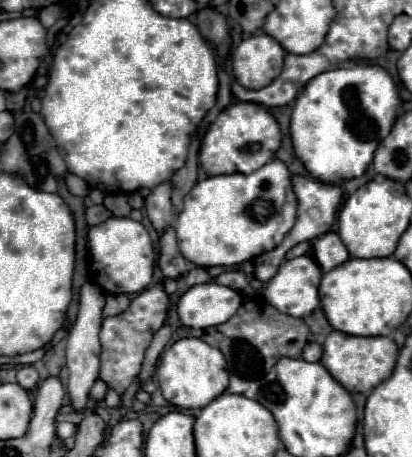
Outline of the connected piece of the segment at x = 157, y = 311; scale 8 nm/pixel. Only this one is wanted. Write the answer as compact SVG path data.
M161 285L149 287L143 293L139 293L127 311L115 315L115 317L105 317L103 321L103 329L101 329L101 373L99 377L113 387L117 393L123 393L133 379L139 375L141 371L141 363L143 363L143 355L147 345L153 339L153 333L165 323L165 315L167 315L167 303L169 297L163 291Z

